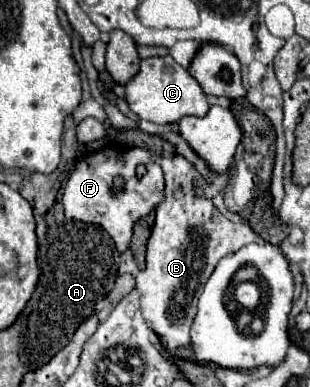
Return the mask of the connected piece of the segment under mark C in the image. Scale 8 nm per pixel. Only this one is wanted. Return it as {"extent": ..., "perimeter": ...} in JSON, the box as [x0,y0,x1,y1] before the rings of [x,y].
{"extent":[124,55,210,125],"perimeter":[[[170,55],[142,59],[136,77],[132,77],[132,81],[128,81],[124,89],[126,89],[124,99],[130,111],[136,113],[140,119],[146,119],[158,125],[176,123],[184,115],[202,117],[210,109],[200,83],[182,65],[176,65],[176,61],[172,61]]]}

